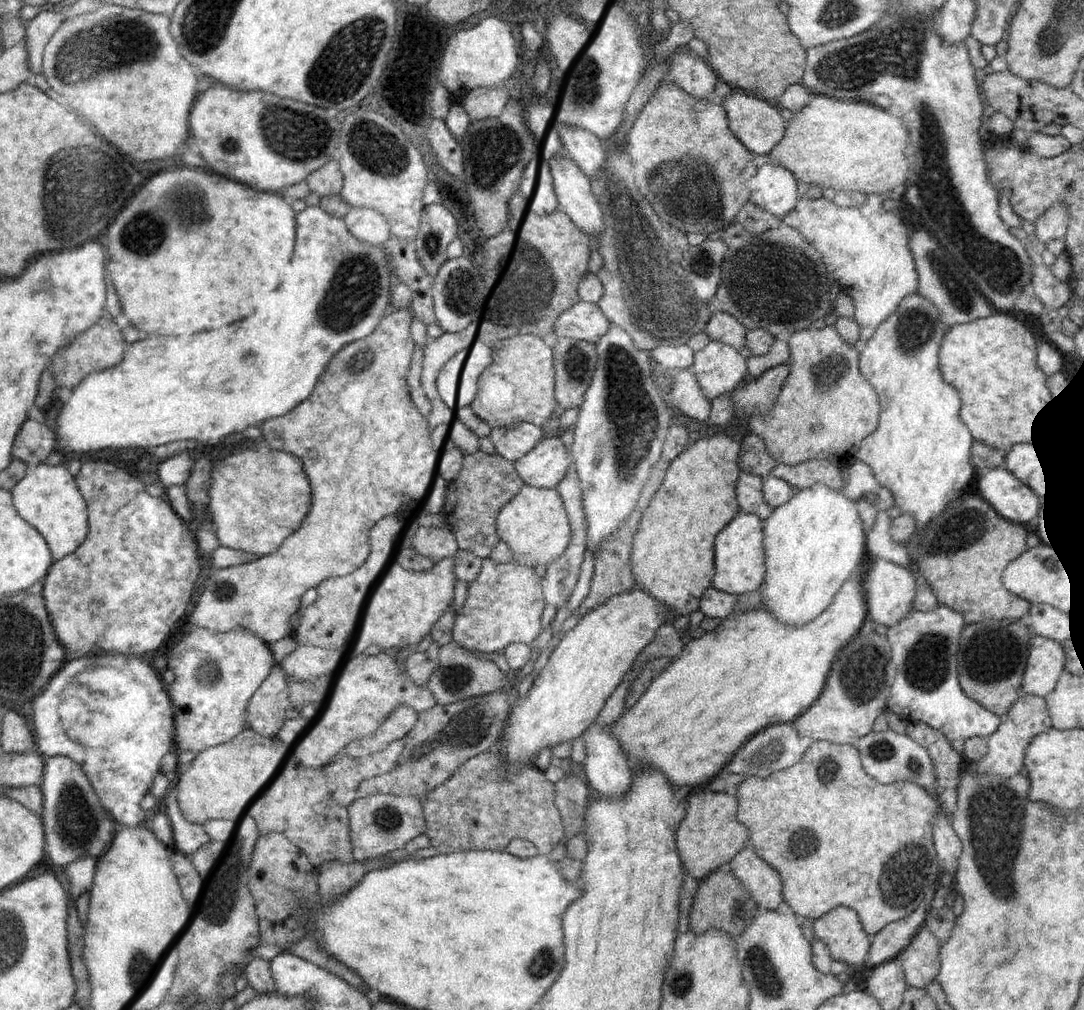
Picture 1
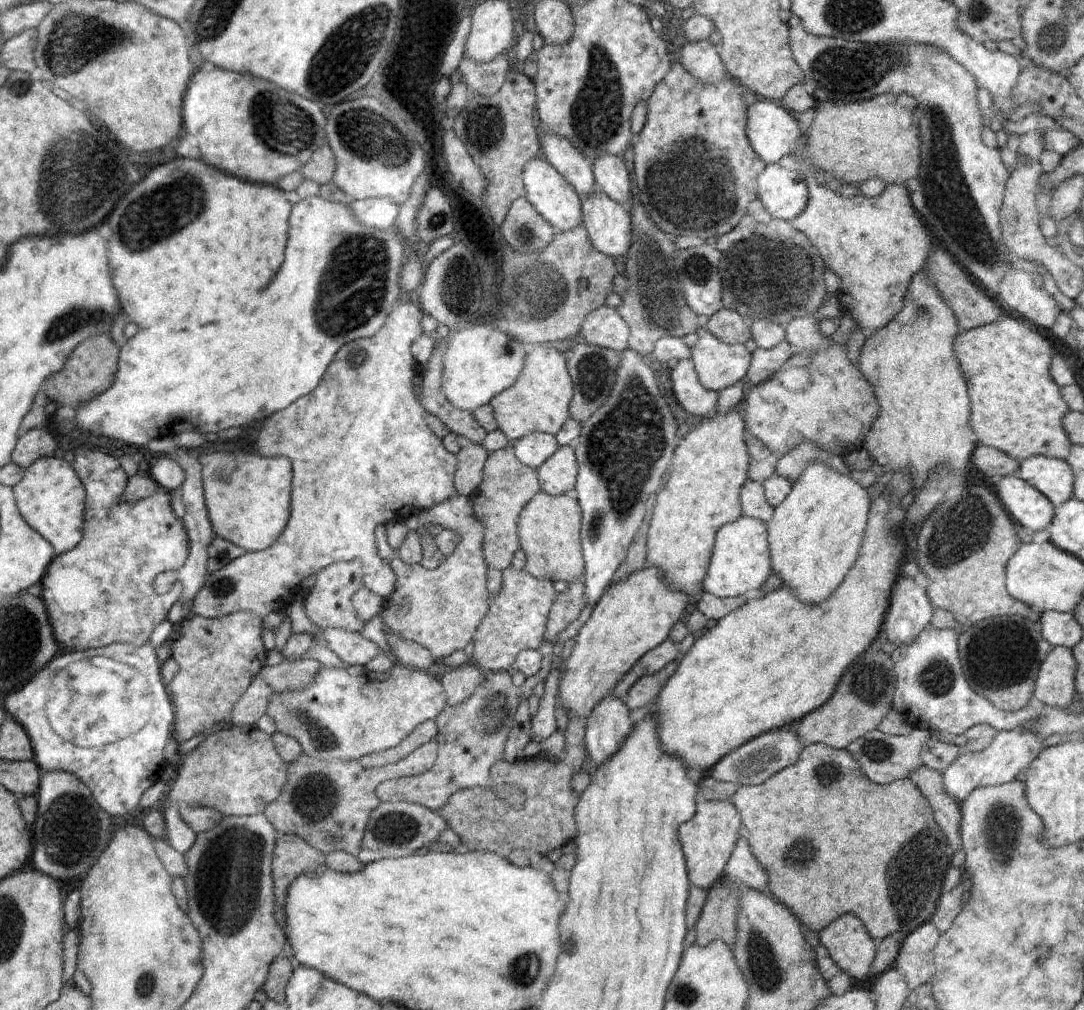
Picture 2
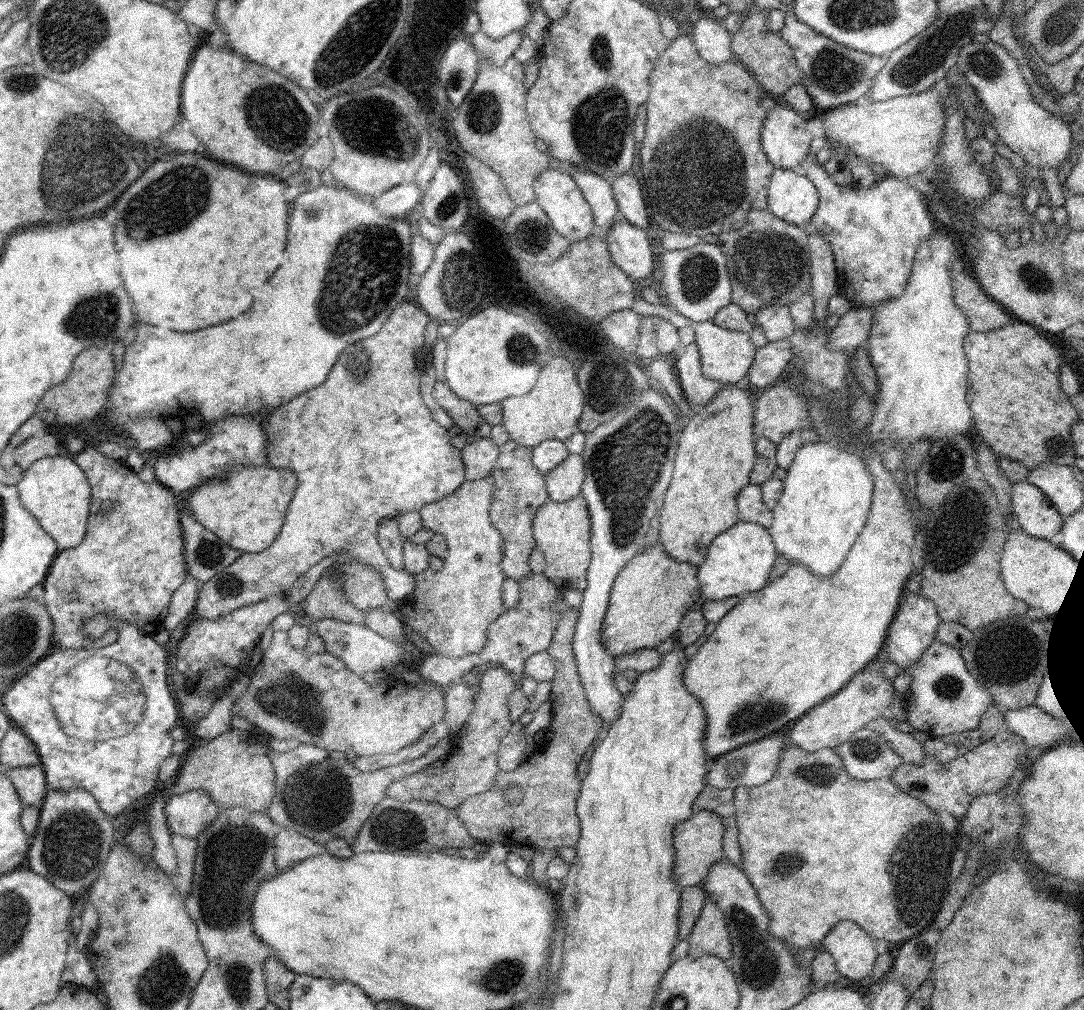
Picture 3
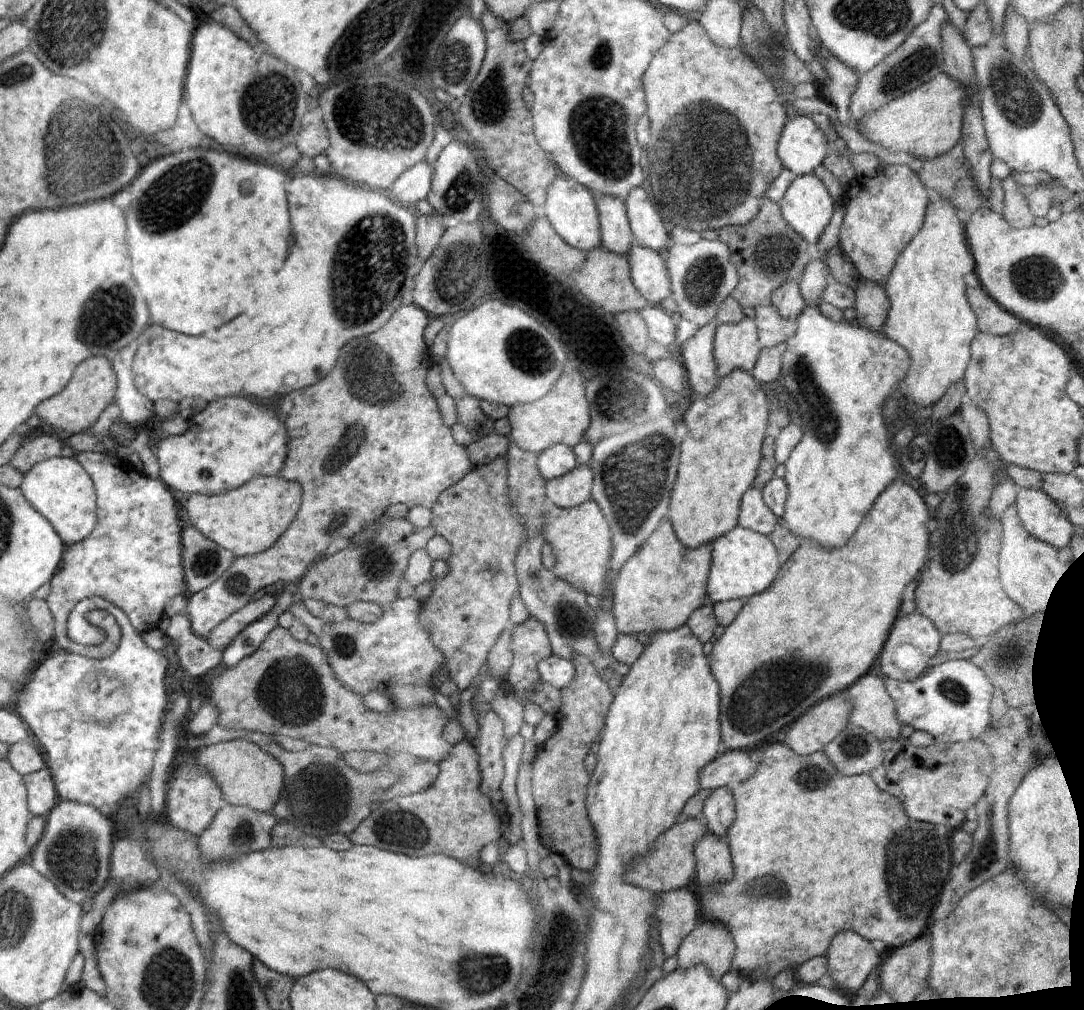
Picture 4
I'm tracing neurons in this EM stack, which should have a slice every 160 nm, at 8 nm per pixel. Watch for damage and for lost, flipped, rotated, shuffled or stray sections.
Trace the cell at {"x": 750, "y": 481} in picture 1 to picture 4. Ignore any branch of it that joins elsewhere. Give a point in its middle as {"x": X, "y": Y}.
{"x": 755, "y": 515}

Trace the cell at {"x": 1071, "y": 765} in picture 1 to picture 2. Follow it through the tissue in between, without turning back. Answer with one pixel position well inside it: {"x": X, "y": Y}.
{"x": 1078, "y": 787}

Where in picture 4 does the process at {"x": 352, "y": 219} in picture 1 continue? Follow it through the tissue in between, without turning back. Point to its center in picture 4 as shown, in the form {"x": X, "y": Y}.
{"x": 415, "y": 185}

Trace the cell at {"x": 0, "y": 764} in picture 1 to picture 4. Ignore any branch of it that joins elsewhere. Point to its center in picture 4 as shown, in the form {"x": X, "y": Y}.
{"x": 42, "y": 795}

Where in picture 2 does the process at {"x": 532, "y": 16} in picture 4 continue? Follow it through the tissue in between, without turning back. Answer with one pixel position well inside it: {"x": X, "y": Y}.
{"x": 491, "y": 35}

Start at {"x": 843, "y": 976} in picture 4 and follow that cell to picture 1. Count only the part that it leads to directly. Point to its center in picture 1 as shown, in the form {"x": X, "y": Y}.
{"x": 841, "y": 930}

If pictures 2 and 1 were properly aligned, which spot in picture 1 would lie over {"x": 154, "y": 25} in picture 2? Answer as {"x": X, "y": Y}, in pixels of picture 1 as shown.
{"x": 157, "y": 26}

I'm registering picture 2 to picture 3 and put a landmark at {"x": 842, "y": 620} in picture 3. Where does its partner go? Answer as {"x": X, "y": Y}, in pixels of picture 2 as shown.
{"x": 842, "y": 620}

